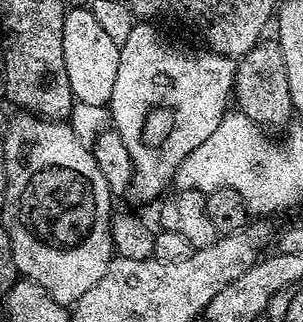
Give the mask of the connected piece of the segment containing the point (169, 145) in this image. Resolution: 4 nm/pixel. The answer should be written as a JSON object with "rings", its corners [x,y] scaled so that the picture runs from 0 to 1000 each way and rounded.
{"rings":[[[492,65],[442,68],[419,127],[396,137],[399,186],[393,189],[393,230],[380,236],[380,276],[366,276],[366,301],[353,323],[353,342],[366,360],[370,404],[396,413],[406,425],[406,450],[419,450],[419,475],[432,475],[432,512],[439,516],[432,606],[442,606],[465,630],[492,630],[502,618],[508,624],[528,621],[561,590],[571,540],[591,525],[591,512],[604,512],[604,500],[617,500],[617,488],[630,475],[644,475],[644,463],[657,463],[657,450],[670,450],[670,438],[683,438],[683,425],[696,425],[696,413],[710,413],[723,376],[736,376],[736,363],[759,342],[762,298],[769,292],[769,242],[782,224],[782,196],[743,171],[726,171],[686,152],[607,158],[597,146],[568,146],[505,84],[515,81]]]}

